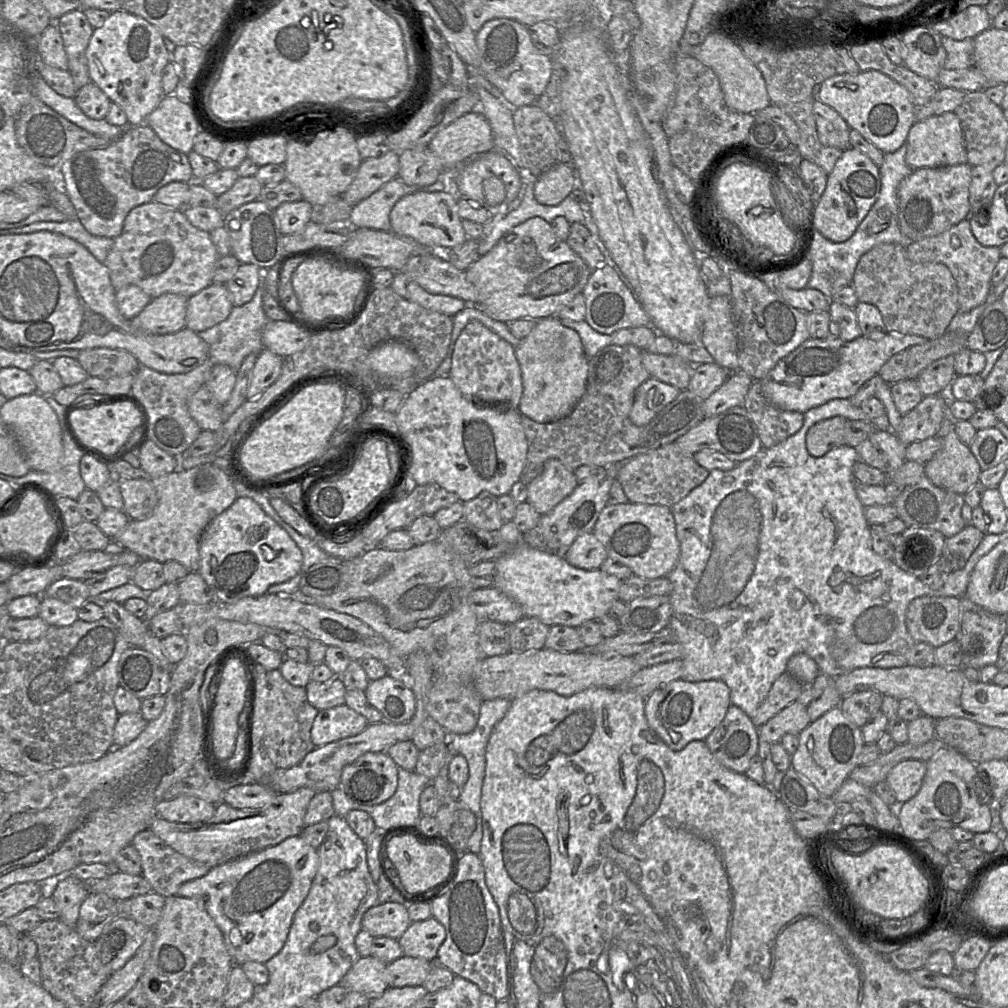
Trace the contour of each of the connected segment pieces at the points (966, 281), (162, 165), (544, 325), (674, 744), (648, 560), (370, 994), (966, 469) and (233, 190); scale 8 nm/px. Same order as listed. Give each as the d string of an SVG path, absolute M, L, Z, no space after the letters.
M968 219L961 220L938 235L913 241L906 248L906 255L914 263L942 263L950 270L957 285L958 312L968 312L986 301L991 294L993 269L1001 257L998 247L978 243Z
M143 123L128 126L107 147L87 149L75 153L57 169L65 183L65 193L76 211L76 219L92 235L116 238L120 235L127 214L135 206L153 201L154 194L164 185L174 182L192 183L193 173L187 154L164 143L153 129Z
M557 316L536 321L531 332L515 347L523 394L518 410L538 423L549 423L568 416L587 390L588 358L578 333L562 325Z
M676 679L656 689L646 699L645 716L649 726L674 751L693 740L703 740L724 719L731 705L730 689L721 680L689 682Z
M641 503L606 505L592 531L610 558L628 566L633 575L657 579L667 577L680 556L680 542L670 507Z
M373 955L360 957L341 981L346 991L356 991L373 1000L388 988L386 966Z
M947 413L937 434L942 446L924 464L924 471L935 486L964 495L979 482L982 470L969 445L964 444L956 434L954 422Z
M255 176L239 177L231 188L217 196L216 208L223 214L257 200L263 185Z

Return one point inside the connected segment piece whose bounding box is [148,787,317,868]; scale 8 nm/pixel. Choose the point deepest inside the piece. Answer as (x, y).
(232, 833)

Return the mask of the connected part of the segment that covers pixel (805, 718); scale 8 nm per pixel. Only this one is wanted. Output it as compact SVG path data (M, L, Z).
M795 701L758 727L758 738L776 743L785 734L799 735L810 723L807 706Z

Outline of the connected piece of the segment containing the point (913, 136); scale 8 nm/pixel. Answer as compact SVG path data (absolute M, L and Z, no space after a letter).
M954 112L915 121L906 139L906 164L912 169L945 167L967 163L963 132Z

